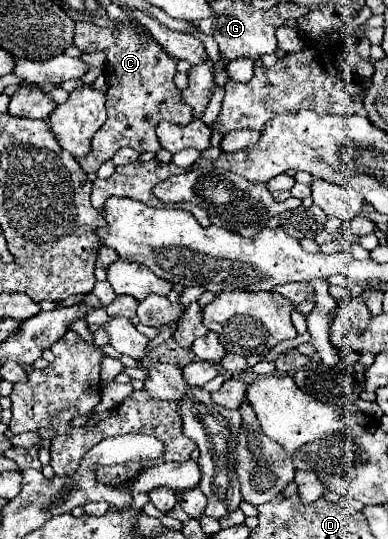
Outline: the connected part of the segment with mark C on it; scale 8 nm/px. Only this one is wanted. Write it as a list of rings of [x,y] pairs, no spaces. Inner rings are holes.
[[[78,21],[74,45],[84,53],[106,53],[104,75],[108,79],[108,85],[112,85],[112,99],[106,101],[108,119],[94,135],[92,151],[86,157],[78,159],[84,173],[96,173],[98,167],[104,161],[110,161],[114,153],[122,147],[132,147],[138,153],[158,153],[160,143],[156,137],[156,125],[162,119],[174,121],[178,125],[188,125],[194,119],[190,105],[182,103],[180,89],[172,81],[178,61],[168,57],[168,53],[164,53],[164,49],[160,49],[156,41],[152,41],[152,37],[138,35],[132,27],[110,31],[94,23]]]

